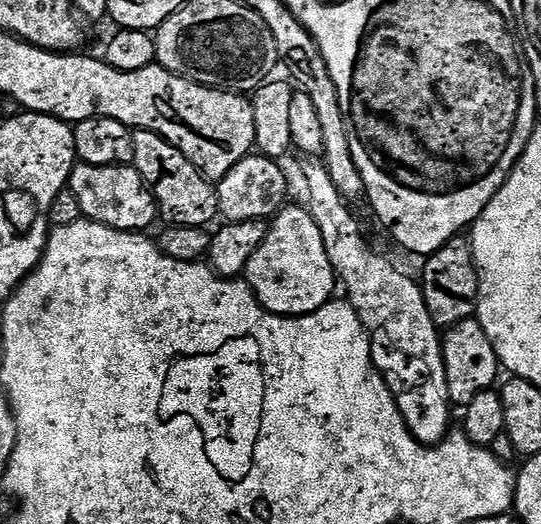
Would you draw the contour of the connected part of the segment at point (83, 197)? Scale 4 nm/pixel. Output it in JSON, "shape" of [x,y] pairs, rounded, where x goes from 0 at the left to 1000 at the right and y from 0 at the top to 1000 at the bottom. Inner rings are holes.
{"shape":[[[144,309],[133,319],[124,365],[133,366],[135,378],[140,380],[140,389],[148,395],[146,410],[153,418],[172,420],[177,427],[194,427],[227,443],[264,445],[274,439],[266,435],[277,433],[285,424],[290,426],[288,382],[262,332],[255,332],[255,324],[244,313],[166,315]]]}

